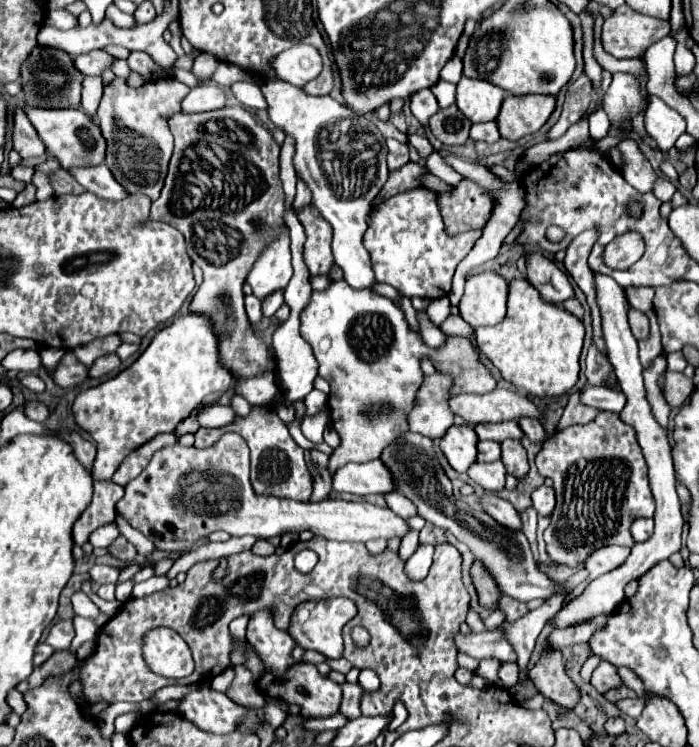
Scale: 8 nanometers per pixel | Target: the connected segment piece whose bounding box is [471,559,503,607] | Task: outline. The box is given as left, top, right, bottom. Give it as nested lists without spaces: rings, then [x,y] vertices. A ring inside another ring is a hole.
[[[473,559],[471,577],[473,577],[473,585],[479,593],[479,603],[483,607],[493,607],[501,599],[503,593],[501,593],[497,581],[493,579],[493,575],[489,573],[489,569],[479,559]]]

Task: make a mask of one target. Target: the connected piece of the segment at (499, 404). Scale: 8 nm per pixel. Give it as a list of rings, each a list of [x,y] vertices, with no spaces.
[[[495,389],[485,395],[461,393],[451,399],[451,409],[455,415],[467,423],[499,423],[499,421],[517,421],[521,417],[543,419],[533,401],[523,395],[517,395],[507,389]]]

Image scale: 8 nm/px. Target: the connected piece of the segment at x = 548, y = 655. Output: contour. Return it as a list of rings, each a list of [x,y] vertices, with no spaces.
[[[543,643],[537,663],[529,669],[529,679],[543,697],[565,709],[573,709],[581,699],[581,689],[565,673],[561,651],[547,647],[547,643]]]

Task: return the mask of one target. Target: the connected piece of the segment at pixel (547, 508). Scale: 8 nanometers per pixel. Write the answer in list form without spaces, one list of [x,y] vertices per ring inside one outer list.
[[[539,487],[533,491],[533,507],[537,509],[539,515],[551,515],[553,507],[555,507],[555,491],[553,487]]]

